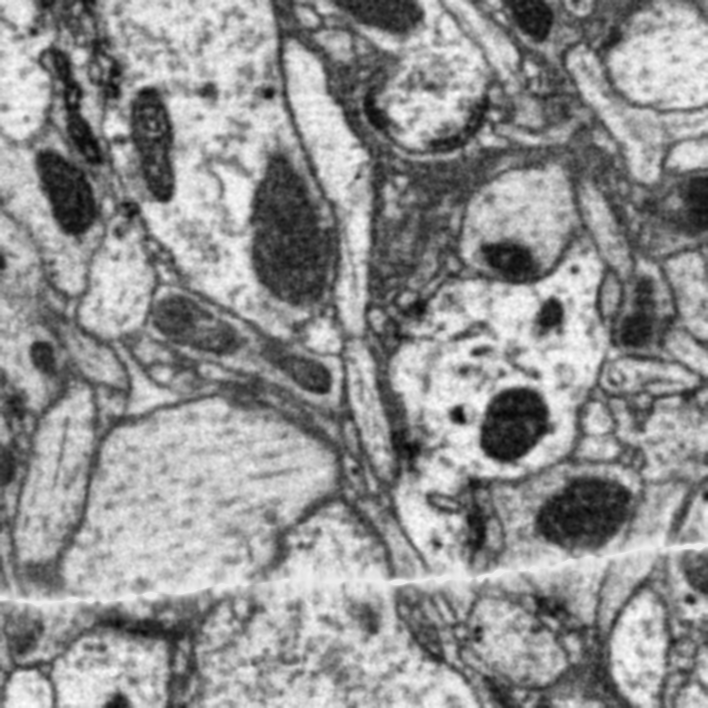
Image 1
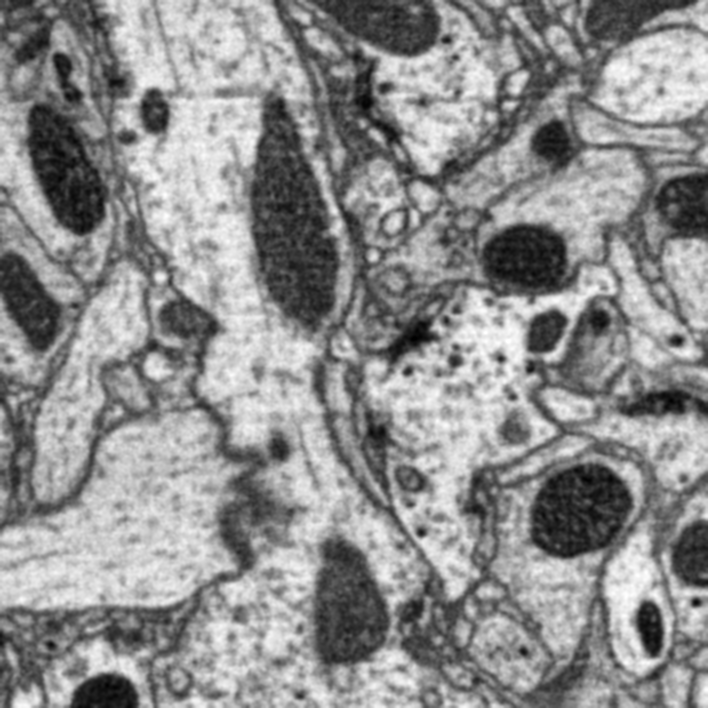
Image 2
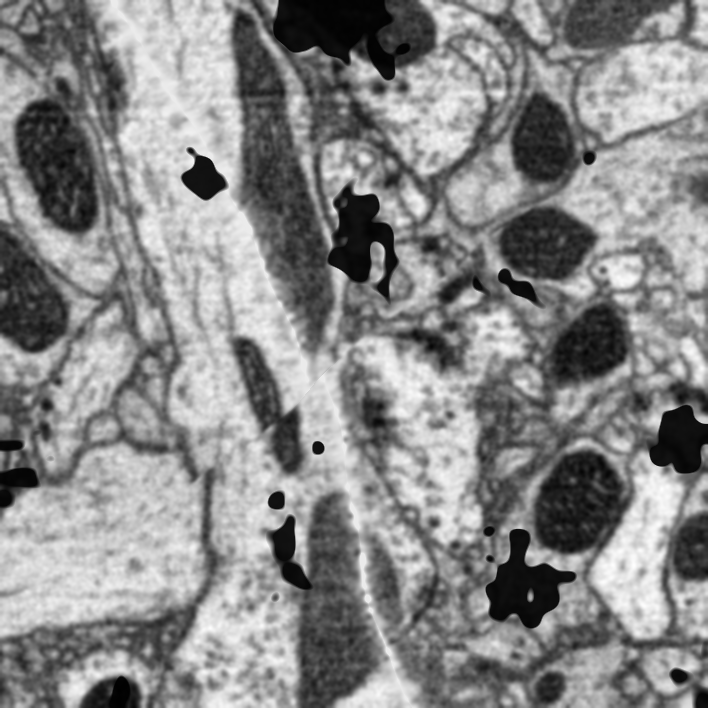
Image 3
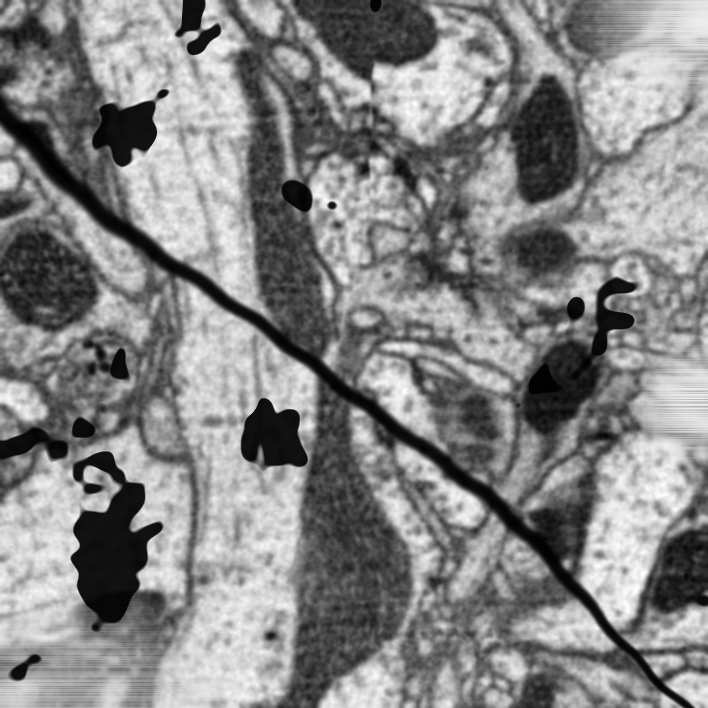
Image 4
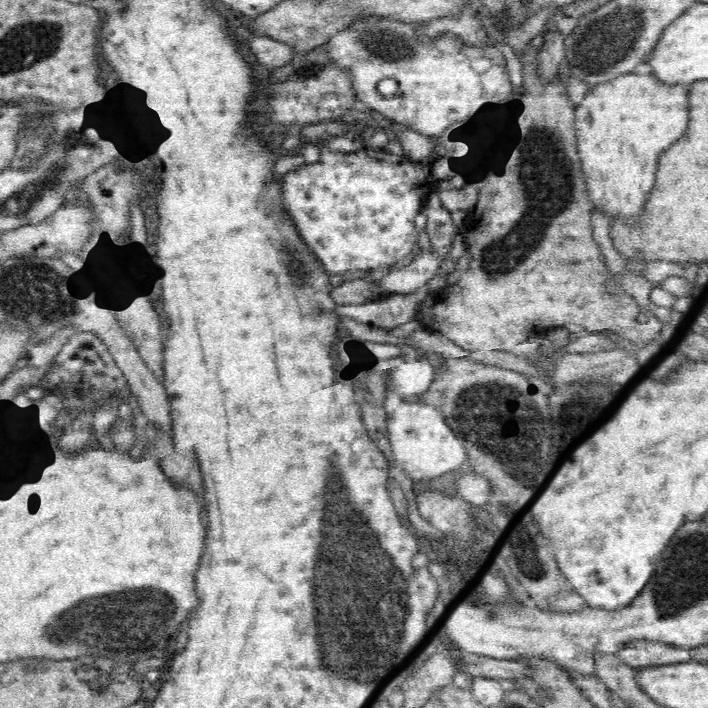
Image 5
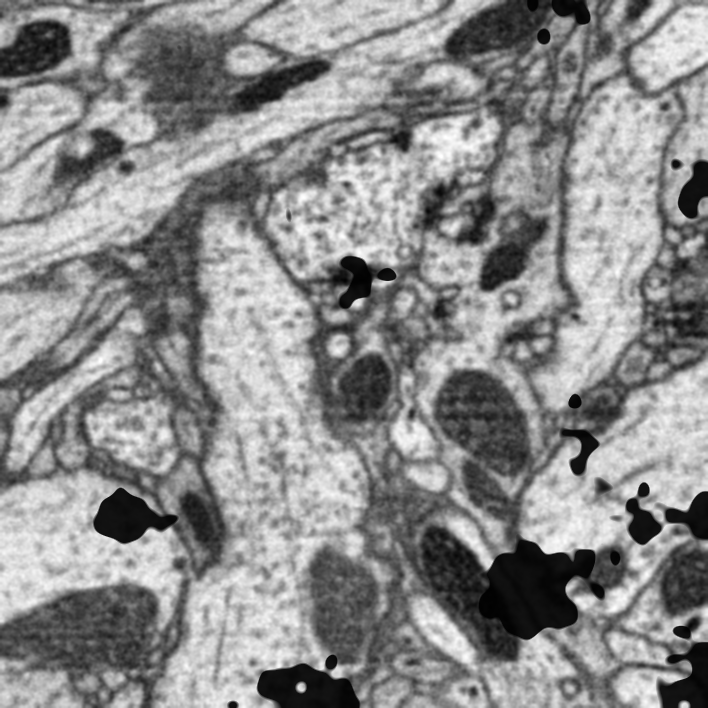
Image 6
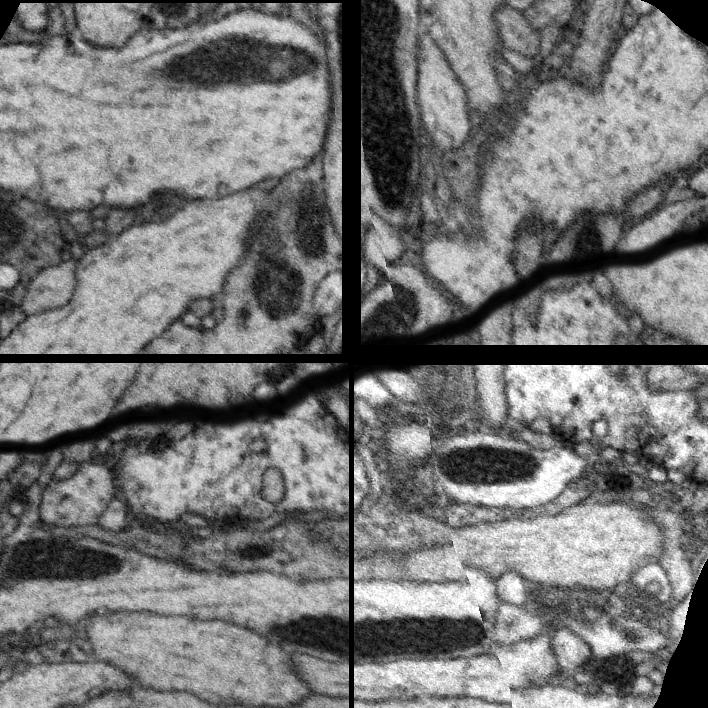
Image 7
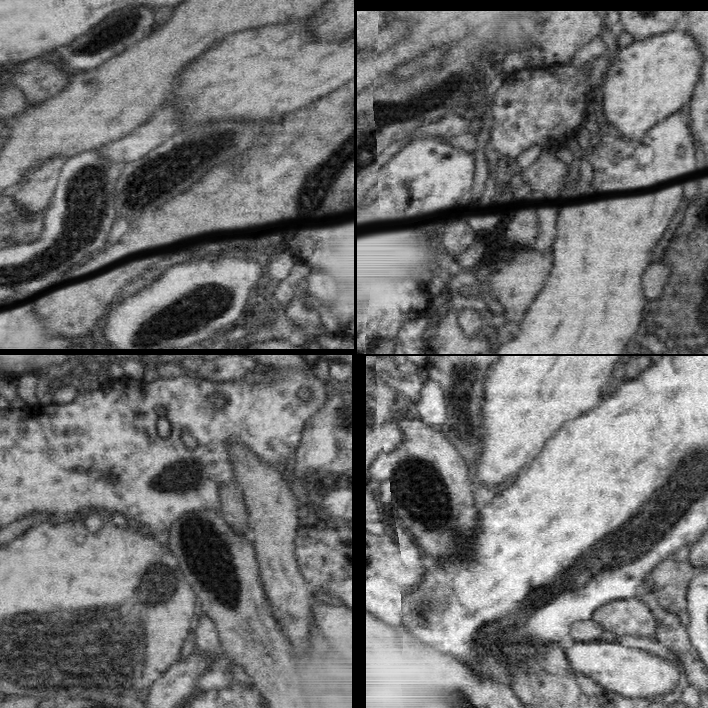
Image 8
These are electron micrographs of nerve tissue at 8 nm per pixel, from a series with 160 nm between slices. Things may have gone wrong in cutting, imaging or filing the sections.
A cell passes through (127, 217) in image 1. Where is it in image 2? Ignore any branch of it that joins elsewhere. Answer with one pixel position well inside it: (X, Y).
(114, 327)

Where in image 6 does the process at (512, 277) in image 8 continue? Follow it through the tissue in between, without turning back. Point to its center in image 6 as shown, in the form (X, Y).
(481, 406)

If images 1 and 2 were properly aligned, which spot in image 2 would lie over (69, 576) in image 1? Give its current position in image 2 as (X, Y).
(74, 575)

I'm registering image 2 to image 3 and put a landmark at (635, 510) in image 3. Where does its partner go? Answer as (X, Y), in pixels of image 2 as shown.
(630, 521)

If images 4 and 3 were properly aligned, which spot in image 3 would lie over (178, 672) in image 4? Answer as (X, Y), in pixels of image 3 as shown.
(185, 668)

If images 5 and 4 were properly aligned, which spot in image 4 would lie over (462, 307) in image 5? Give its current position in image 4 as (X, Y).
(458, 303)

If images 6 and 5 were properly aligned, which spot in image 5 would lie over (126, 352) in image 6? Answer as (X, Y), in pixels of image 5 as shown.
(119, 356)

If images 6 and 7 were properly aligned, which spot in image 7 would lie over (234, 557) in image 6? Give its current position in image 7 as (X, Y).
(571, 246)

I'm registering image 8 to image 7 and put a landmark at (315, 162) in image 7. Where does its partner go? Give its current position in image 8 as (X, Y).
(499, 503)

